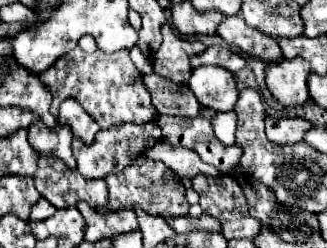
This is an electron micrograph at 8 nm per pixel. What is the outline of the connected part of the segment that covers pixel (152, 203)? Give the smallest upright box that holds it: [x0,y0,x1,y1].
[106,156,190,216]

